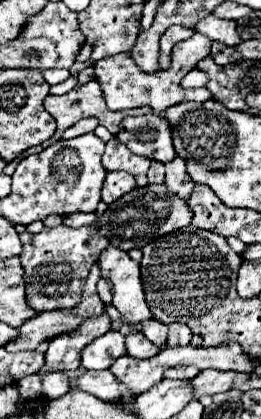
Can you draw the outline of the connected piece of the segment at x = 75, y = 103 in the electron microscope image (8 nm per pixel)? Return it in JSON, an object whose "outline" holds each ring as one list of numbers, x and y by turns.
{"outline":[[94,79,76,87,76,89,72,89,72,91,68,91,66,95,60,95,60,97,48,95,44,99,44,109,58,123,58,129,54,133,54,141,58,141,62,137,64,129,72,127,74,123,78,123,80,119,86,119,86,117,98,119,100,125,104,125,112,135,116,135,124,117,141,116,152,111,148,106,118,112,110,111,106,107,102,87]]}

